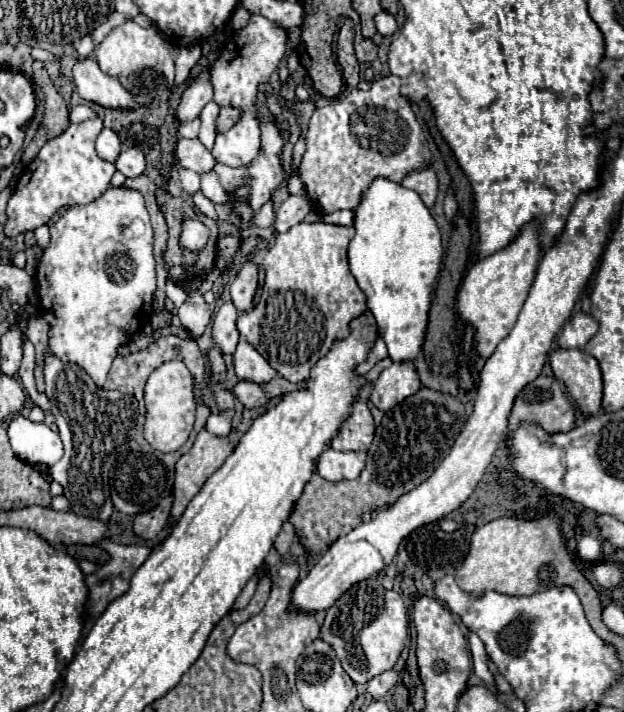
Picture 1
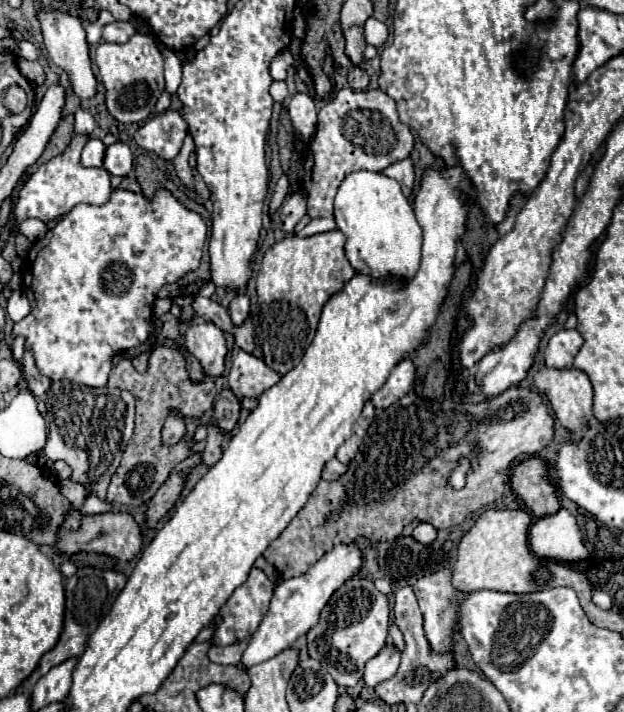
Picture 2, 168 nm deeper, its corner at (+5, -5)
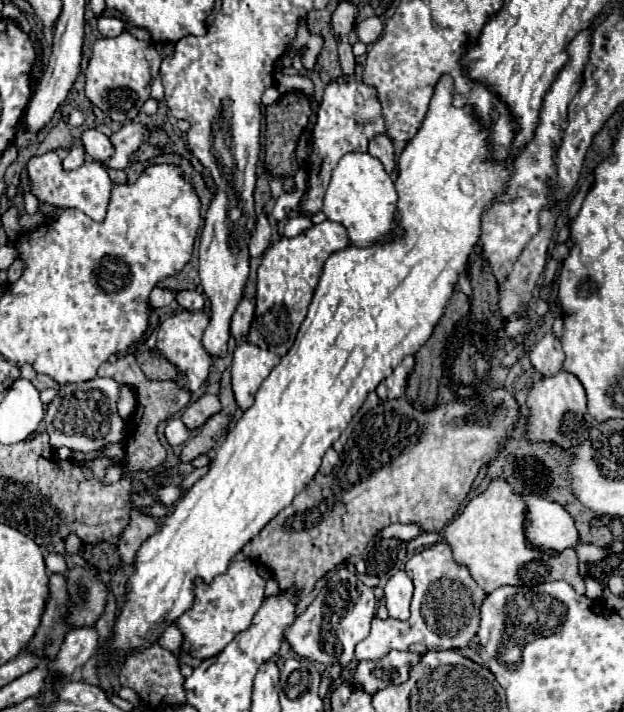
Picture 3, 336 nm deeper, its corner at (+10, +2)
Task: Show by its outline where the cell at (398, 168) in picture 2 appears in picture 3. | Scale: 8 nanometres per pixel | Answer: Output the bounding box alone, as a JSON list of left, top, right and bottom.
[368,136,396,174]

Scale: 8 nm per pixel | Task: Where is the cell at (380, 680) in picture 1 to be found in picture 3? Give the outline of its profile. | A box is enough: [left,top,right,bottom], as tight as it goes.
[356,544,486,660]

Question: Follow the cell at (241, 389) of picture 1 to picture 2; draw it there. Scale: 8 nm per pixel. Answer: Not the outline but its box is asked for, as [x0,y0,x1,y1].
[209,389,241,433]

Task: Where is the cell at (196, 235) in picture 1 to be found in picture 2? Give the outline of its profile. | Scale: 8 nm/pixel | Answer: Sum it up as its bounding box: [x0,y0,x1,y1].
[11,189,207,387]

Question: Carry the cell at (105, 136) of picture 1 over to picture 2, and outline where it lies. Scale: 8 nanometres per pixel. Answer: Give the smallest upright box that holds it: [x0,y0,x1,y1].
[81,139,105,167]

